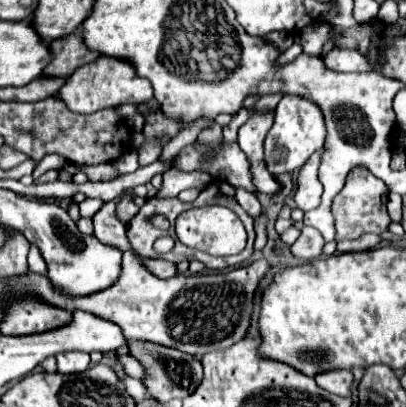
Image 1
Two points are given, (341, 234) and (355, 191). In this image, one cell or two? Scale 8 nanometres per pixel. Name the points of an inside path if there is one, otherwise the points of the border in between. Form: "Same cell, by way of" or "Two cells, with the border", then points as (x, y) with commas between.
Same cell, by way of (346, 223)

